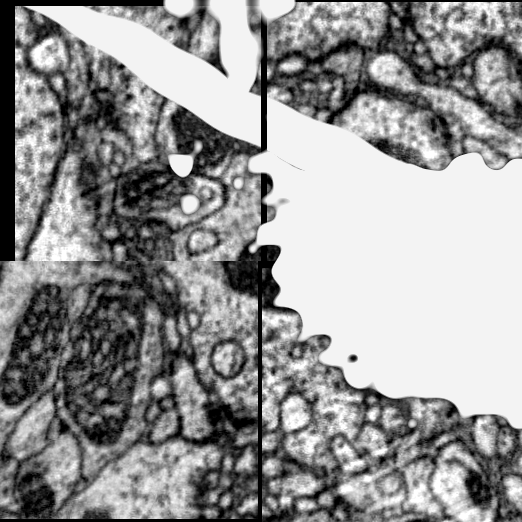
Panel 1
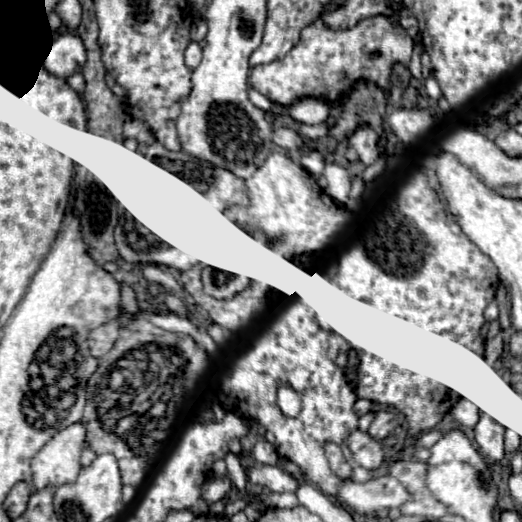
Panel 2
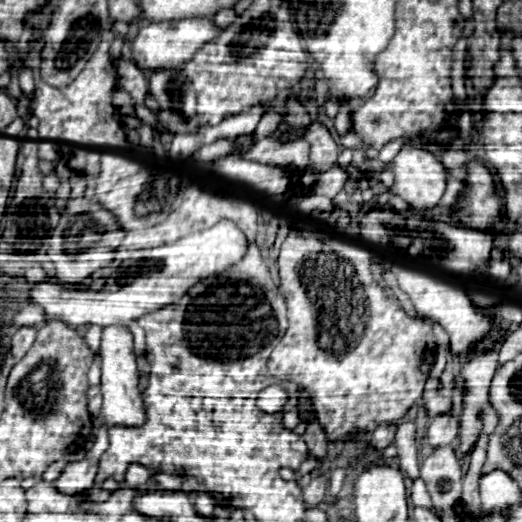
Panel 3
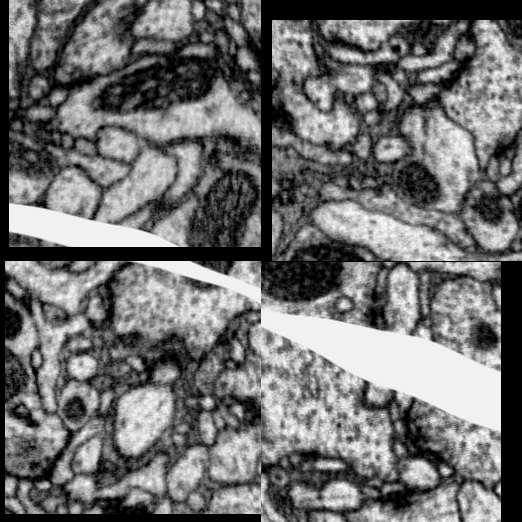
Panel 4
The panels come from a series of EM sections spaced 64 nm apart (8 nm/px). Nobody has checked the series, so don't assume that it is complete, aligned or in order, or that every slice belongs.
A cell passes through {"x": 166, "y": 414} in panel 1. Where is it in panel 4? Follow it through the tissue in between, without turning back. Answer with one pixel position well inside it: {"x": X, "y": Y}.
{"x": 420, "y": 475}

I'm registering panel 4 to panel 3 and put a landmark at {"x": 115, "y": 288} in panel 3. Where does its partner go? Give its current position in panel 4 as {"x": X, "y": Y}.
{"x": 448, "y": 253}

